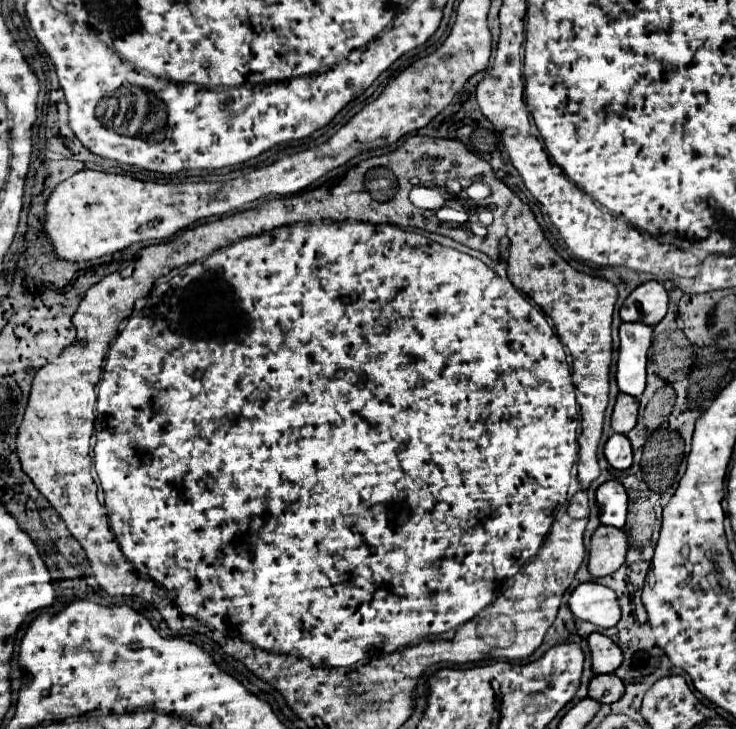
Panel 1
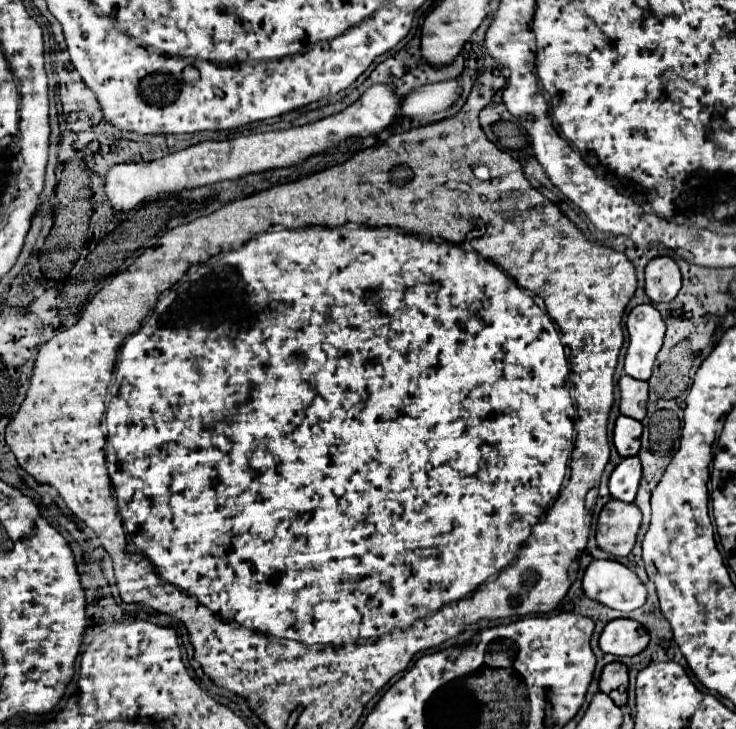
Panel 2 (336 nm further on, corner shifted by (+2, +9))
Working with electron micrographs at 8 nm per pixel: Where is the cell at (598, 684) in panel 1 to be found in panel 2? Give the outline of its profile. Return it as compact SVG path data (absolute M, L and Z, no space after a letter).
M611 662L603 668L601 678L599 678L599 690L609 694L613 698L613 702L617 702L619 706L627 704L627 666L621 662Z

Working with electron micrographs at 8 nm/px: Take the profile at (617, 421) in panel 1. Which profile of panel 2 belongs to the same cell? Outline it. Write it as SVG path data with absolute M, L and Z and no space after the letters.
M623 376L619 380L619 390L621 390L621 402L619 402L619 410L621 414L635 418L635 420L643 420L645 418L645 404L647 404L647 382L635 380L631 376Z

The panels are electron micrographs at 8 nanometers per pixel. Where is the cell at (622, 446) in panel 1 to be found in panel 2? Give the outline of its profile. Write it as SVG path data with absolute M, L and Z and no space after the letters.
M619 416L615 422L615 430L613 430L613 444L617 452L623 458L637 456L639 438L641 438L641 422L627 418L627 416Z

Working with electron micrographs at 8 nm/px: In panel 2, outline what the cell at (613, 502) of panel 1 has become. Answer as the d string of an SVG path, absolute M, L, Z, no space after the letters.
M625 458L609 478L609 492L611 498L621 502L633 502L635 492L641 478L641 462L639 458Z

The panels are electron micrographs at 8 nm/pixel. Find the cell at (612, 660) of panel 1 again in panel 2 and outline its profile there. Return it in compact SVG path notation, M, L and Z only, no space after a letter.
M629 618L611 620L599 638L599 648L615 656L635 656L649 644L647 630Z

